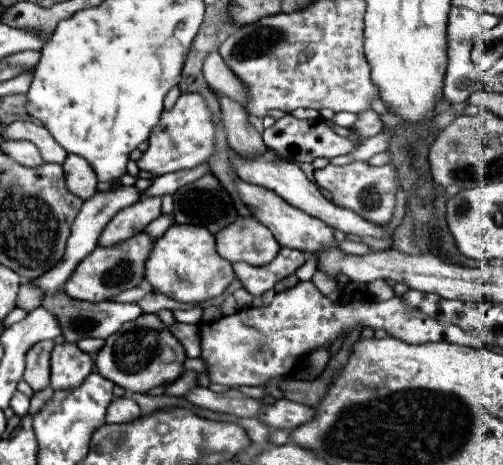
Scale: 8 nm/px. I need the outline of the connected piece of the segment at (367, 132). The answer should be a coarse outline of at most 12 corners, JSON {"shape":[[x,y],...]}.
{"shape":[[373,110],[359,114],[353,124],[367,138],[383,130],[381,116]]}

